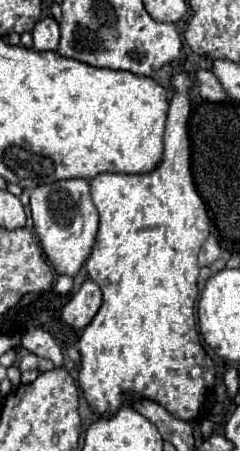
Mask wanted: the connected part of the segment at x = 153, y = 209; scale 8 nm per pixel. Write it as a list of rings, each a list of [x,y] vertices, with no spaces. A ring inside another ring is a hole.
[[[184,73],[174,75],[172,81],[176,85],[176,95],[170,99],[162,163],[152,173],[100,173],[90,181],[92,201],[100,213],[100,229],[86,261],[86,271],[102,289],[104,301],[80,337],[82,361],[78,383],[88,405],[98,417],[112,417],[122,405],[128,405],[138,397],[156,401],[176,419],[192,421],[200,413],[206,393],[216,385],[216,369],[198,339],[194,319],[194,303],[198,297],[196,283],[200,271],[196,255],[208,237],[210,219],[204,201],[196,193],[190,173],[190,143],[186,125],[190,117],[188,87],[192,81]],[[196,365],[200,365],[204,371],[198,379],[192,379],[190,369]]]

